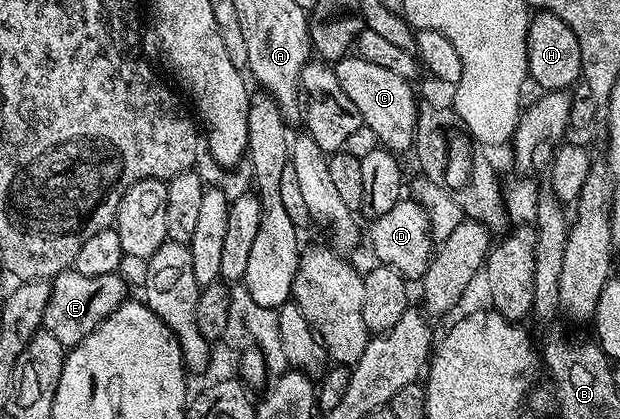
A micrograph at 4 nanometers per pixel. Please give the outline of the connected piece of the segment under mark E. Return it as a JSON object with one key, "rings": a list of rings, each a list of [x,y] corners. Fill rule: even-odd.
{"rings":[[[74,268],[65,269],[50,281],[50,298],[42,320],[45,332],[56,335],[63,347],[79,345],[100,323],[104,323],[127,300],[128,284],[119,272],[108,275],[80,275]]]}

